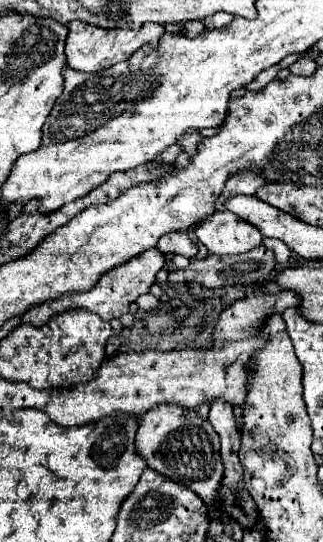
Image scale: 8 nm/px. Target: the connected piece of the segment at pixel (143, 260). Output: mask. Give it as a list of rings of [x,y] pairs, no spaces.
[[[154,247],[144,251],[142,255],[136,255],[134,259],[130,259],[130,263],[124,263],[124,265],[118,265],[118,267],[106,271],[100,277],[100,281],[90,291],[86,291],[86,293],[74,293],[74,295],[64,295],[58,301],[44,303],[44,305],[38,305],[38,307],[26,311],[20,317],[20,323],[34,325],[34,327],[44,327],[56,313],[62,313],[62,311],[68,311],[68,309],[88,309],[88,311],[96,313],[102,321],[112,321],[114,317],[120,317],[120,315],[128,313],[130,303],[136,301],[140,295],[144,295],[144,293],[150,291],[150,285],[156,281],[156,273],[162,267],[164,267],[164,254]]]

